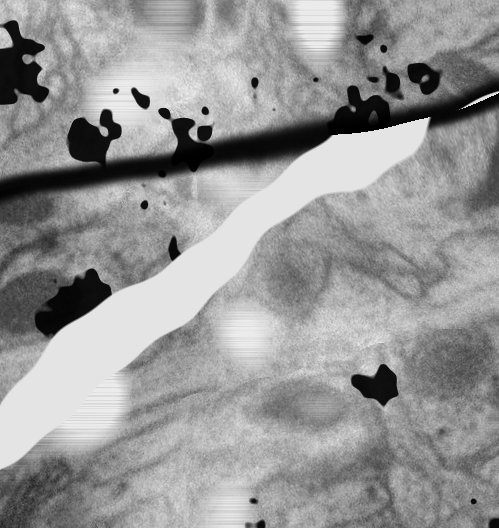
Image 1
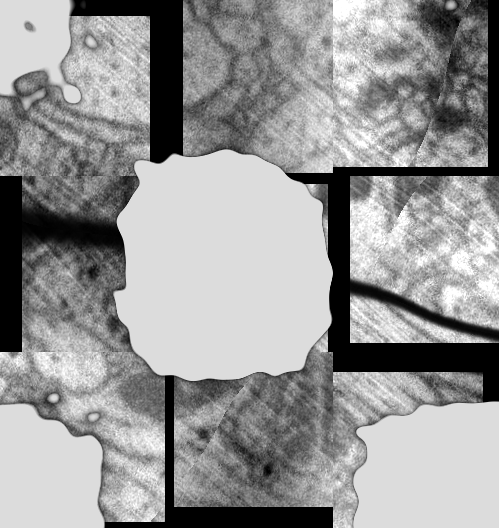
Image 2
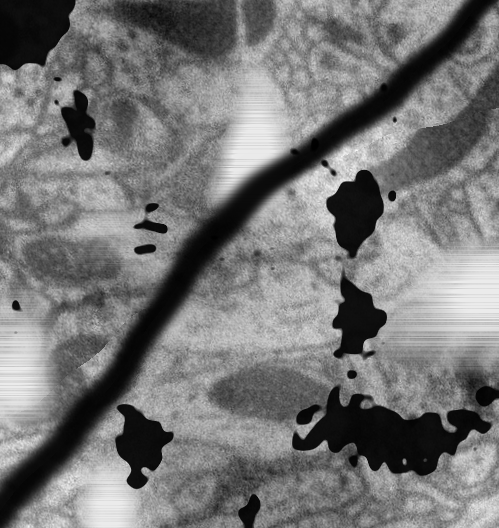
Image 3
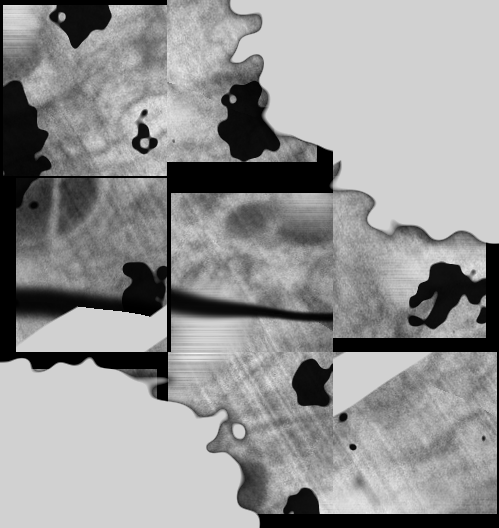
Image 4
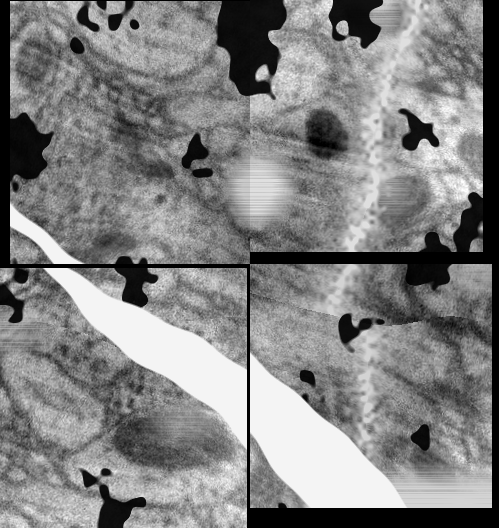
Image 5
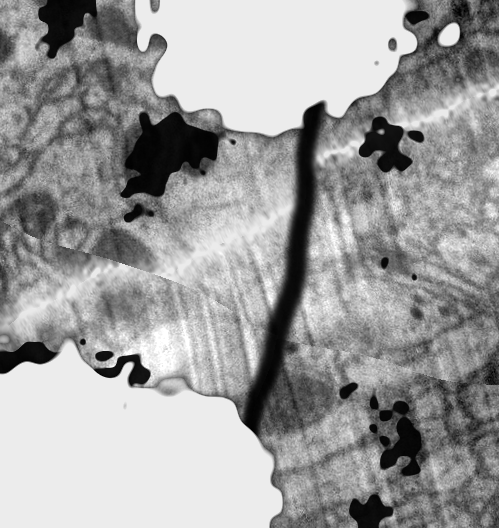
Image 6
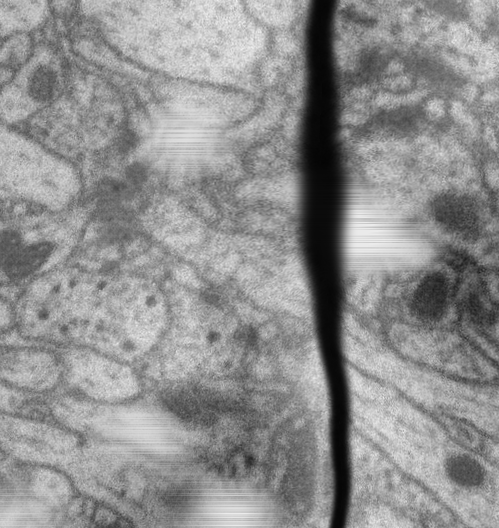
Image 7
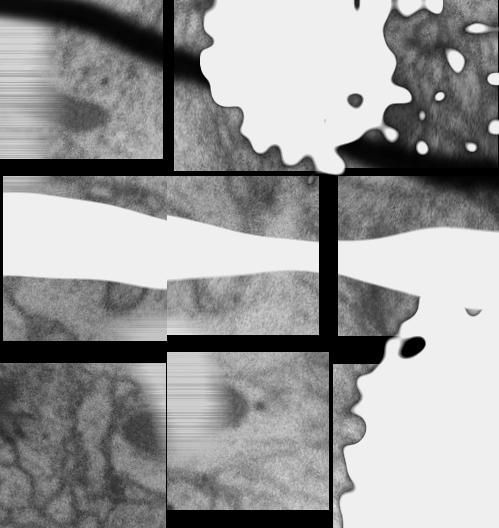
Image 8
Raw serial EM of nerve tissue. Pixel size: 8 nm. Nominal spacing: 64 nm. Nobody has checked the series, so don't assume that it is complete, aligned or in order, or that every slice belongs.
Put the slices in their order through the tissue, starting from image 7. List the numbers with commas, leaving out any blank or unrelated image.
7, 2, 5, 6, 4, 8, 3, 1

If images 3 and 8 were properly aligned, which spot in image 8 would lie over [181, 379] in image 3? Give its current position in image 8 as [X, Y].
[270, 389]

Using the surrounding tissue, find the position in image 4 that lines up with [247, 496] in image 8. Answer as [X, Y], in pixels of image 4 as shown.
[392, 312]

